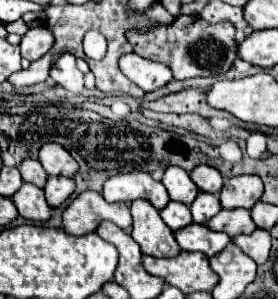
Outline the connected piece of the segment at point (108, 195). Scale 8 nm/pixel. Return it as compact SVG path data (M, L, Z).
M129 172L129 174L117 174L111 176L103 186L103 198L107 202L133 202L137 198L143 198L153 204L153 208L161 210L167 206L169 196L165 192L165 186L151 178L147 172Z

